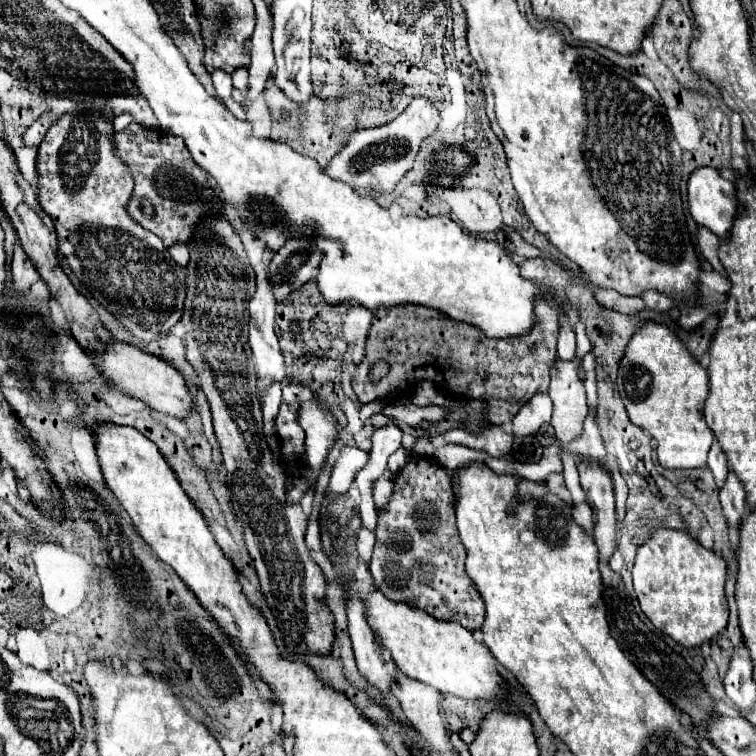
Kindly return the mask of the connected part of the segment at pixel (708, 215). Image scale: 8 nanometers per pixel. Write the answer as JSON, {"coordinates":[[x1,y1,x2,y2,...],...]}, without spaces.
{"coordinates":[[698,168,688,182,688,204,692,218,712,230,718,238,730,236,740,202,732,182,724,180,714,168]]}

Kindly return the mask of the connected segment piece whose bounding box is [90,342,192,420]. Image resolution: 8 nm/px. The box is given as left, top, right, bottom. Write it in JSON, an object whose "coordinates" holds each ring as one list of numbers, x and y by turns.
{"coordinates":[[116,342,116,352,108,352,108,356,104,356,104,360,96,360,94,356,90,356,90,358,118,390,126,392,132,398,142,400,146,406,150,406,166,416,180,418,180,420,188,418,190,408,192,408,190,390,186,386,184,376,170,364,166,364,130,344,124,344,124,342]]}

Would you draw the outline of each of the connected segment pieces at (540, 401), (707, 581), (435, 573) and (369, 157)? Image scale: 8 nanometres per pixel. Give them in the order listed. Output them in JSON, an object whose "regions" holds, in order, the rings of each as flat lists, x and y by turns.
{"regions":[[[536,394,528,404,524,404,512,418,514,436,536,434,542,424,550,424,552,400,548,394]],[[656,530,636,552,632,580,640,608,648,620,686,648,712,640,728,624,728,602,724,594,726,562,684,530]],[[410,458,396,474,388,510,378,516,370,572,374,586,388,600,420,608,436,620,458,622,474,632,484,622,484,600,464,570,466,550,456,530,452,500,448,472,432,458]],[[414,98,412,104,392,122,370,130,358,130,350,138,350,142,330,160,330,164,324,168,324,174,352,186,352,190,358,194,372,190,376,194,388,196,396,188,400,178,408,170,412,170,422,140,436,130,438,122,440,114,432,106,432,102,428,102,426,98]]]}

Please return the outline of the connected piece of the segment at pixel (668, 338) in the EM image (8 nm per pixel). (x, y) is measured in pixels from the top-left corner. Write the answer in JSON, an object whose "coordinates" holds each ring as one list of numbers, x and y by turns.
{"coordinates":[[644,322,628,342,626,354,618,370,618,392,626,406,628,418,638,428,644,428,658,442,658,464,668,470,690,470,706,466,710,446,714,442,712,432,704,424,704,402,708,398,708,372,690,356,680,338,664,324]]}

